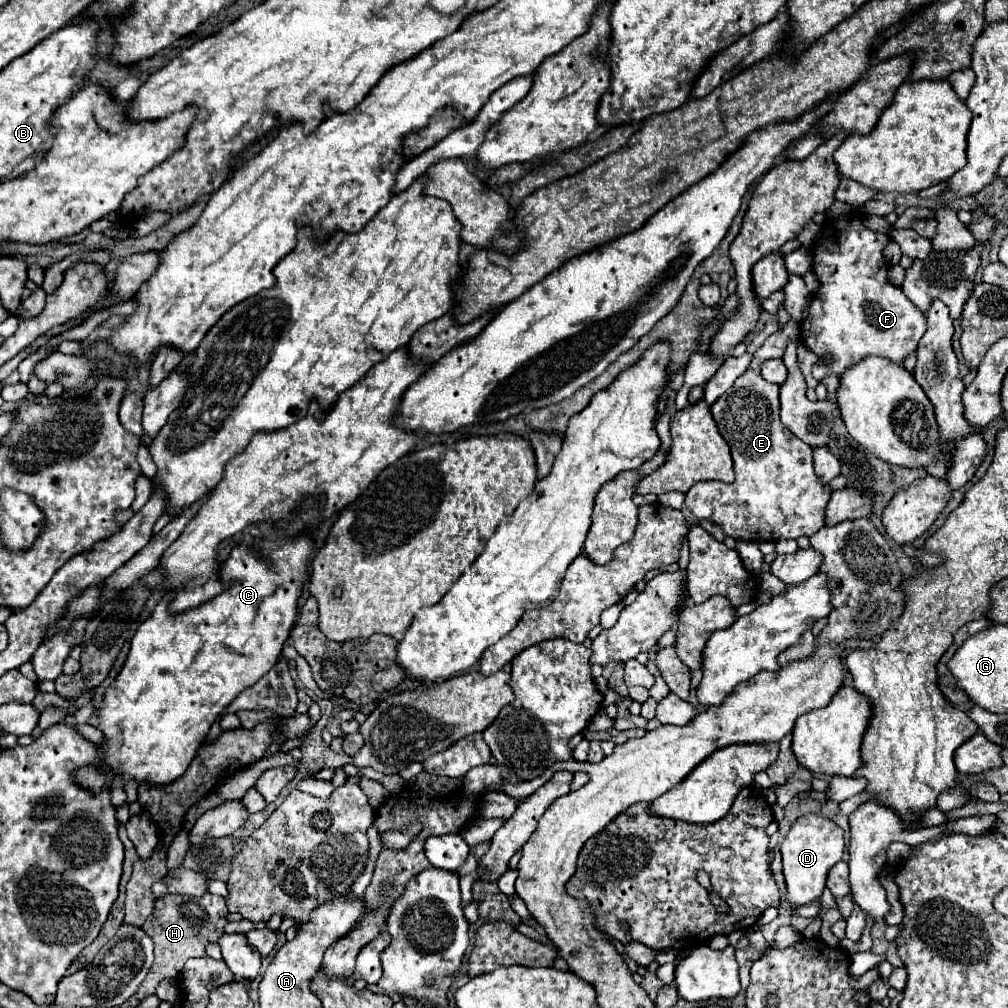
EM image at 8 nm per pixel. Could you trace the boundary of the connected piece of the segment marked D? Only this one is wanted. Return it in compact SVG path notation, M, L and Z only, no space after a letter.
M818 814L800 816L786 834L784 842L780 844L780 852L782 852L784 878L786 878L786 902L792 908L806 906L822 896L826 888L828 870L842 860L844 830L826 816Z

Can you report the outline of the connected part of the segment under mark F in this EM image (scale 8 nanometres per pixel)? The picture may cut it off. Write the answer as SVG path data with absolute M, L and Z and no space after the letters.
M840 216L832 218L822 226L822 234L814 244L814 274L820 280L820 290L810 302L808 318L801 323L800 340L804 346L808 346L814 354L832 354L834 362L832 366L812 366L812 374L816 380L822 380L828 376L828 370L832 374L842 376L844 370L852 368L856 362L860 362L866 356L882 356L888 358L894 364L902 364L906 356L916 352L916 344L924 336L926 330L926 318L924 314L912 306L912 302L904 296L902 288L896 288L888 282L886 278L886 260L882 256L882 250L888 244L886 234L876 234L868 230L862 222L860 216Z

